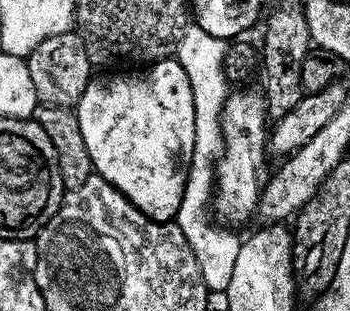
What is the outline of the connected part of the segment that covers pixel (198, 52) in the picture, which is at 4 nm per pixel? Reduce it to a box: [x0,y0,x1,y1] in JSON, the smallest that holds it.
[174,39,241,293]

